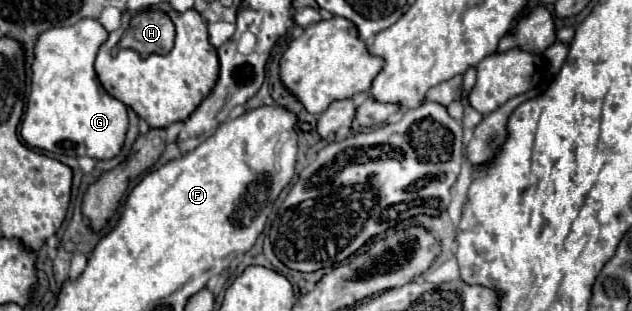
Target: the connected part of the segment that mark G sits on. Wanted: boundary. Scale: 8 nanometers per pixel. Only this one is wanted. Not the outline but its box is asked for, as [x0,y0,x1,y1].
[20,18,128,160]

